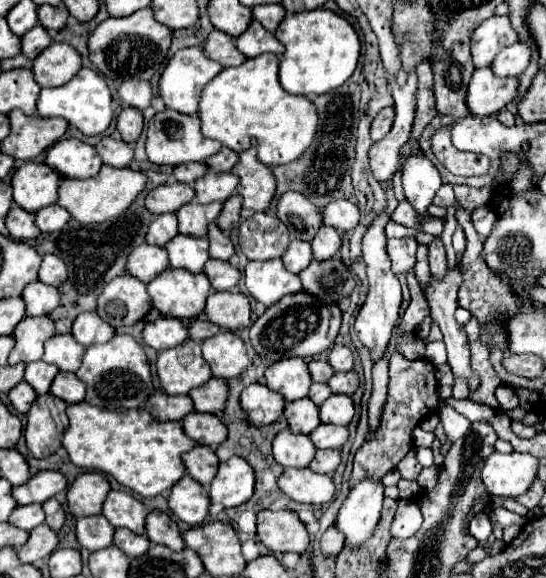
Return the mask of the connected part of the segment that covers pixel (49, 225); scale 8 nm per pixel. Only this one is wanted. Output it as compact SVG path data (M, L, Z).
M52 204L52 206L46 206L40 212L36 212L34 222L40 228L40 232L56 232L56 230L64 228L68 220L70 220L70 214L62 206Z

